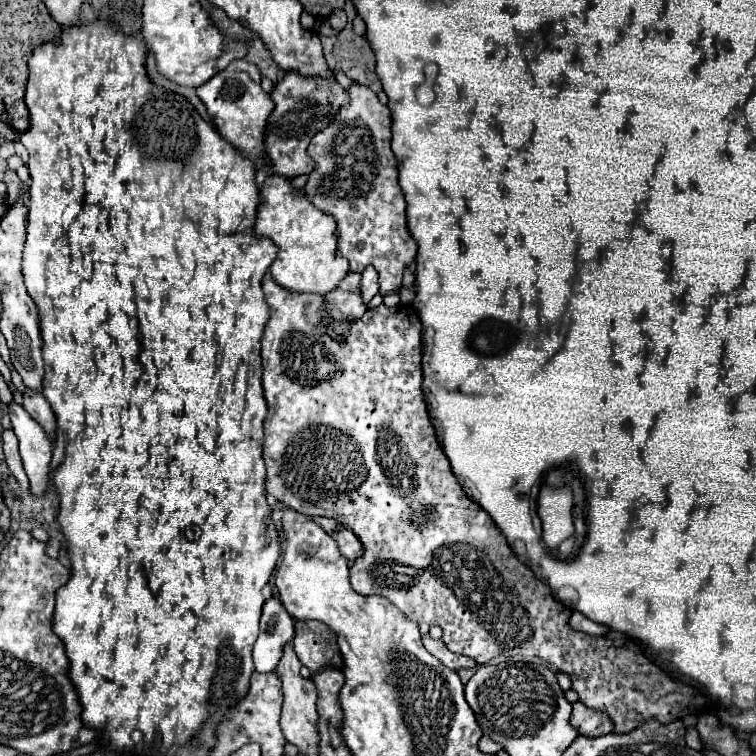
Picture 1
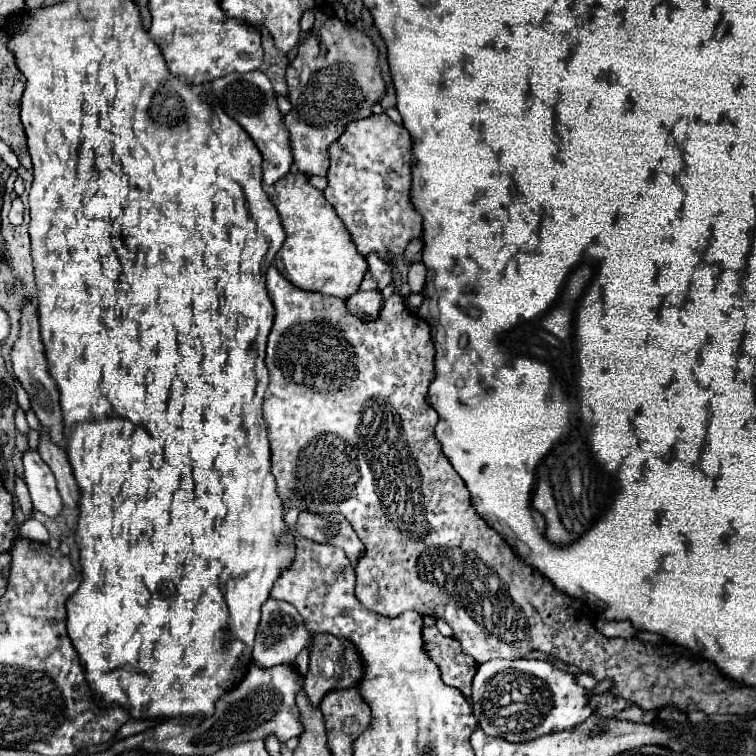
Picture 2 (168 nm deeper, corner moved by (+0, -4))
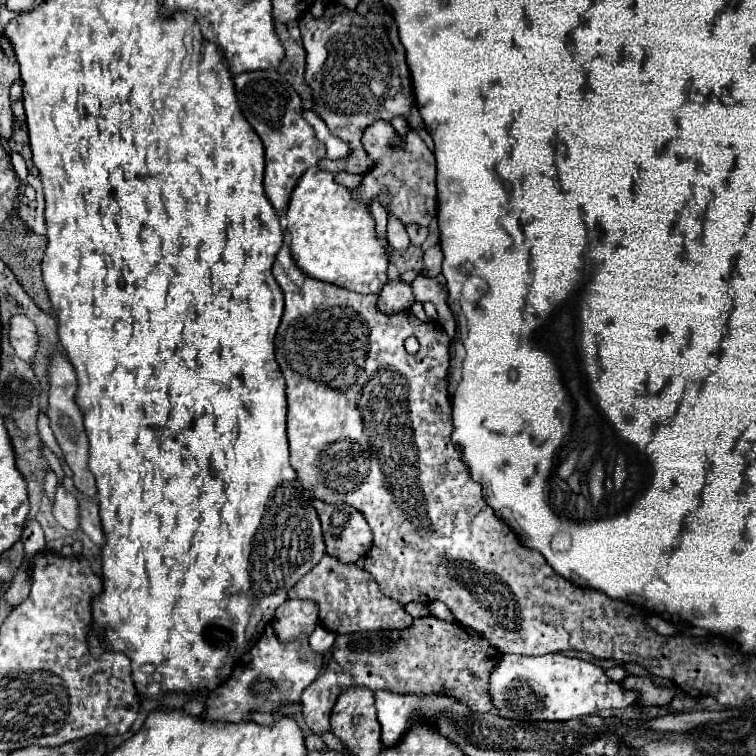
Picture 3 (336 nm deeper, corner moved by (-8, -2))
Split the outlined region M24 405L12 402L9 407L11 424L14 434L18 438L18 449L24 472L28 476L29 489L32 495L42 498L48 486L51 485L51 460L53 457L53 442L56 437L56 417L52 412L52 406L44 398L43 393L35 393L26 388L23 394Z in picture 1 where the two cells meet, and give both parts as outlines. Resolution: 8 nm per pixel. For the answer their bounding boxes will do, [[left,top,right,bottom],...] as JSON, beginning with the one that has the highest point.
[[23,388,57,442],[8,402,53,498]]

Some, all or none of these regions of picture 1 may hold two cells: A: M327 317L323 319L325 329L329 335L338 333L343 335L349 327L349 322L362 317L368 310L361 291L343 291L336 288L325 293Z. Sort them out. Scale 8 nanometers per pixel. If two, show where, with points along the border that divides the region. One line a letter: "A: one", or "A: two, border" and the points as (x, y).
A: one

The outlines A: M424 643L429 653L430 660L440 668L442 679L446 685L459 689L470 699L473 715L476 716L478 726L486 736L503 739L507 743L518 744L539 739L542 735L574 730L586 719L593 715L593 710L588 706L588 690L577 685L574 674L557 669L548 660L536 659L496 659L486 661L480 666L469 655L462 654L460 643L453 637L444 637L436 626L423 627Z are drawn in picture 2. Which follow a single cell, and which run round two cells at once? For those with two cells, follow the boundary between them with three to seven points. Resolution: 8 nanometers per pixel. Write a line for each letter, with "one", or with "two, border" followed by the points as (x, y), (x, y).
A: two, border (479, 666), (471, 680), (470, 698)

